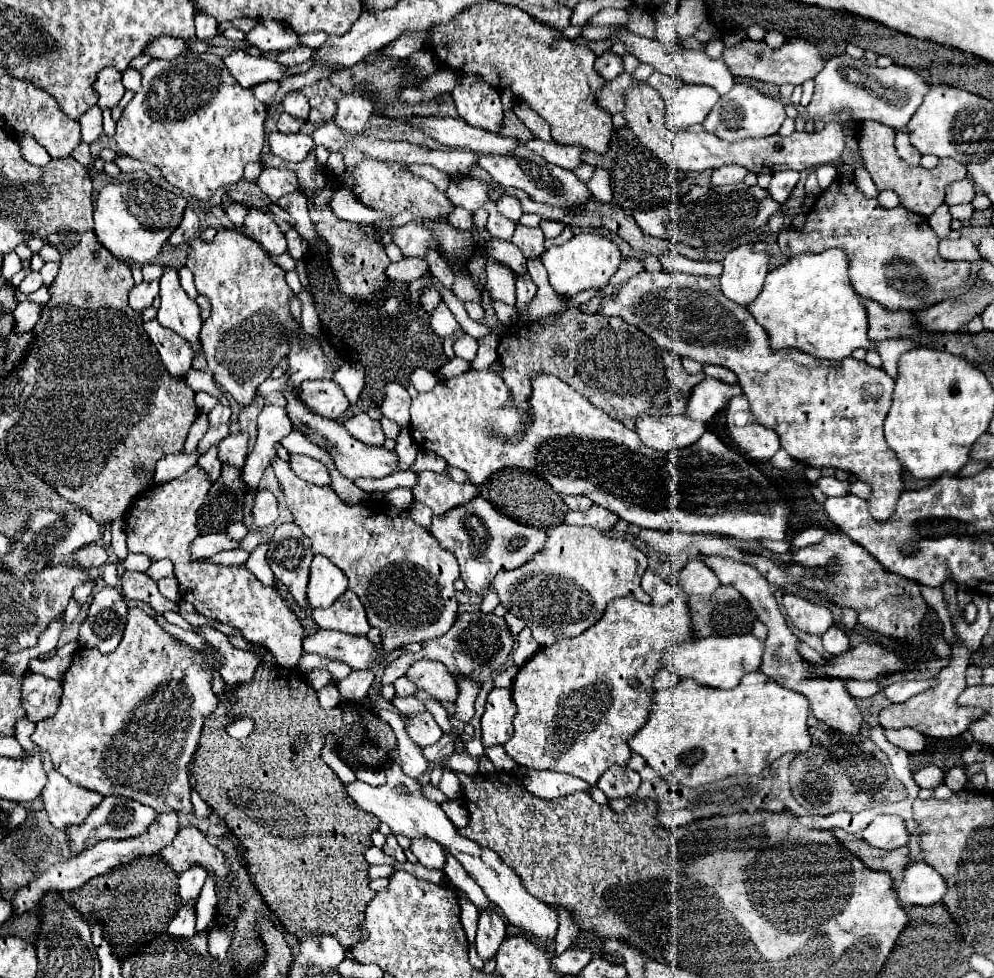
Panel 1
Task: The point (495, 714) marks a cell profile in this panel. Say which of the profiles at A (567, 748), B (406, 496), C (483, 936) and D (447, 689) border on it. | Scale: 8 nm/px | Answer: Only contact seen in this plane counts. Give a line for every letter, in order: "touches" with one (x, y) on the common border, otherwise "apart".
A: touches (513, 716)
B: apart
C: apart
D: apart

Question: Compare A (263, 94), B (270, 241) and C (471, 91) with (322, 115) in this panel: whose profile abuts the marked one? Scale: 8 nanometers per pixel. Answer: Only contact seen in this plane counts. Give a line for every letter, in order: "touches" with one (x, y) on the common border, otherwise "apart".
A: apart
B: apart
C: apart

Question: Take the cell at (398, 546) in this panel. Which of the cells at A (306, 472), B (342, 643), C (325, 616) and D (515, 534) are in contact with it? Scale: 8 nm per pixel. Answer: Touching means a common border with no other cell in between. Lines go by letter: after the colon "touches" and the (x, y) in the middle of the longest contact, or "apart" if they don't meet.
A: touches (303, 478)
B: touches (390, 649)
C: touches (362, 606)
D: touches (446, 550)

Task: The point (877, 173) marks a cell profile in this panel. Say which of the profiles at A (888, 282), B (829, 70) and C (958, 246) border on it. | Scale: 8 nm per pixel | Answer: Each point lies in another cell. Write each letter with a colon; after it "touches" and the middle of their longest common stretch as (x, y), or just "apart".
A: touches (912, 211)
B: touches (881, 123)
C: apart

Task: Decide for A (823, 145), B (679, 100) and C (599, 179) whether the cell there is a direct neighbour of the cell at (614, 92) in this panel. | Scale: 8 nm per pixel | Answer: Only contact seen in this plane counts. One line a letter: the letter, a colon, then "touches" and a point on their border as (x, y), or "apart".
A: touches (624, 93)
B: apart
C: apart

